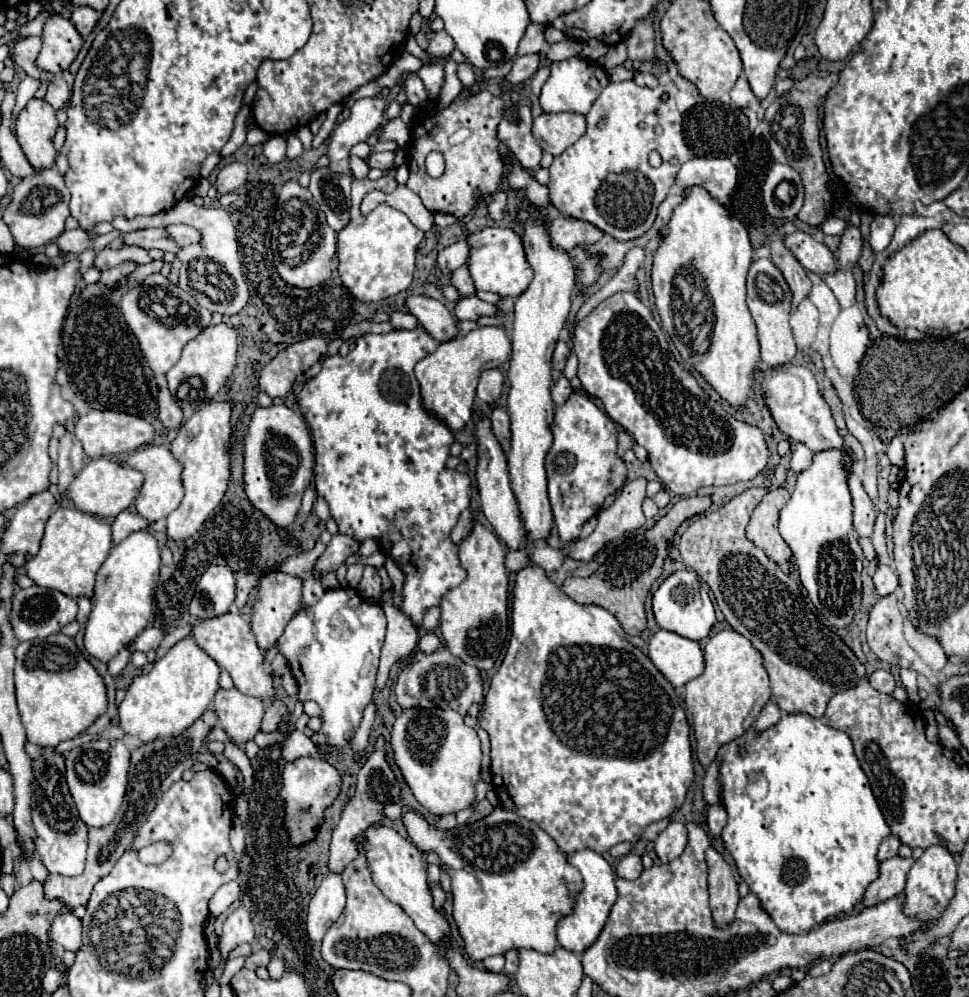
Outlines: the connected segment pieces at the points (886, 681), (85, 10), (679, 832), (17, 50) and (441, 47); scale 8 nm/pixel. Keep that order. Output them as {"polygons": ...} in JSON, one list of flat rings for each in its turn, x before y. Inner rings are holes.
{"polygons":[[[883,669,873,671,873,675,869,677,869,683,871,683,873,689,877,689,881,693,893,693,893,689,897,685,895,679,893,679,893,675,887,673,887,671,883,671]],[[75,7,75,9,71,11,71,21,73,21,73,25,77,27,77,31,79,31,83,37,87,37,87,35,95,29,95,25,97,25,97,21,99,21,99,13,93,11,91,7]],[[671,821,667,825,667,829,663,829,659,833,659,837,655,839,655,851,659,855,659,859,663,863,673,861,681,855,681,851,685,851,685,843,687,843,687,827,685,823,679,821]],[[23,37,15,43,13,47,13,61,23,67,23,71,33,77,33,79,39,79,41,81,41,69,35,65,35,59,37,59,37,51,41,51,41,37]],[[437,31,431,41,429,41,429,51,431,55,437,55,437,57,444,57,449,55,455,49,455,43,451,39,451,35,447,31]]]}

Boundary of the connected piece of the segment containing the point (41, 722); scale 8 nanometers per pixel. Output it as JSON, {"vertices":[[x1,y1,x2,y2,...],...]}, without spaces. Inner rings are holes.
{"vertices":[[55,633,47,639,33,639,17,645,17,665,15,665,15,693,17,707,27,731,27,741,39,747,57,747,61,741,75,739,87,727,91,727,101,715,107,713,107,689,99,671,83,657,75,641,63,633],[41,667,73,667,69,671,45,671]]}

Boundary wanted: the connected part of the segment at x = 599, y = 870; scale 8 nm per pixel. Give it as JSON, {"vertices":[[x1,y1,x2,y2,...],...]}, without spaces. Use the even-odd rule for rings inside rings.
{"vertices":[[583,849,583,851,577,851,573,855,569,855,569,863,573,867,577,867,583,875,583,881,585,881,585,887,583,891,579,893,577,897,577,905,575,905,575,913,561,919,559,925,557,925,557,941,561,947,565,947,567,951,573,951,573,953,583,953,585,949,589,949,597,937,601,935,603,931,603,925,609,917,609,911,617,899,617,889,615,889,615,875,609,867,609,863,595,851,591,849]]}

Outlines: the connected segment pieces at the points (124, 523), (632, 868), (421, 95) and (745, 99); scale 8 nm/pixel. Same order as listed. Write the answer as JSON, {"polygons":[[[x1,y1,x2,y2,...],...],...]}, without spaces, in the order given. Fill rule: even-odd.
{"polygons":[[[125,509,113,519,113,543,119,543,129,533,139,531,139,529,147,529,147,527,149,527,149,521,145,517,133,515,129,509]],[[629,853,625,857,621,857,619,865,617,865,617,875,623,879,637,879,643,871,643,863,641,857,637,853]],[[409,75,403,85,407,89,407,101,409,103,413,103,415,107,421,107,427,103,427,91,425,91,425,87,417,75]],[[741,75,737,79,737,83,733,85,731,89,731,99,737,107,757,107,759,105,759,99,753,95,751,87,749,87,749,81,745,79,745,75]]]}

